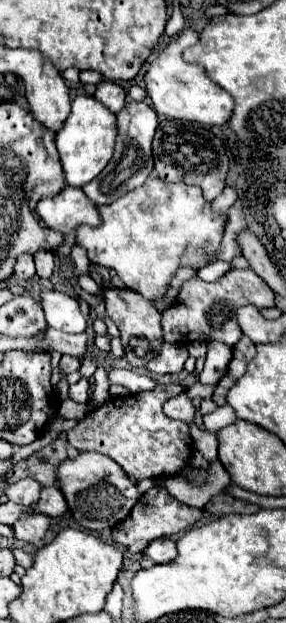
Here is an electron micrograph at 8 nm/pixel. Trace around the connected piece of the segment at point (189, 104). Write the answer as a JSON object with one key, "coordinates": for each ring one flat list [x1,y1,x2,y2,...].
{"coordinates":[[183,29,177,39,171,39,155,57,155,61,149,65,145,73,145,85,147,95,153,101,153,109,161,115,183,119,183,121,195,121,201,125,225,125,229,121,229,115,233,113,233,97,223,89,217,87,207,75,205,69,197,63,187,63,183,59,183,49,195,45,199,39,197,31]]}

